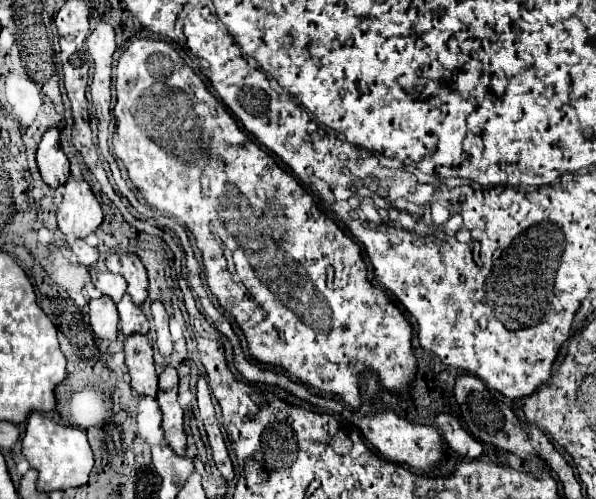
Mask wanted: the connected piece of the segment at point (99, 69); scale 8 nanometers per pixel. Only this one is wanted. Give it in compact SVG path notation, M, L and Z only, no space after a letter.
M100 22L92 34L88 36L88 42L86 42L86 48L88 48L88 56L92 58L92 64L94 64L94 74L92 74L92 86L90 86L90 100L92 100L92 110L94 110L94 116L98 120L98 148L102 152L102 156L106 158L106 162L110 164L112 168L112 178L120 190L122 196L128 198L128 202L140 212L146 216L146 206L136 198L134 190L128 186L128 182L120 176L120 170L118 170L118 164L114 160L114 156L110 154L110 148L108 148L108 122L110 122L110 106L112 106L112 96L110 96L110 86L112 86L112 56L114 56L114 50L116 50L116 42L114 42L114 28L106 22Z

